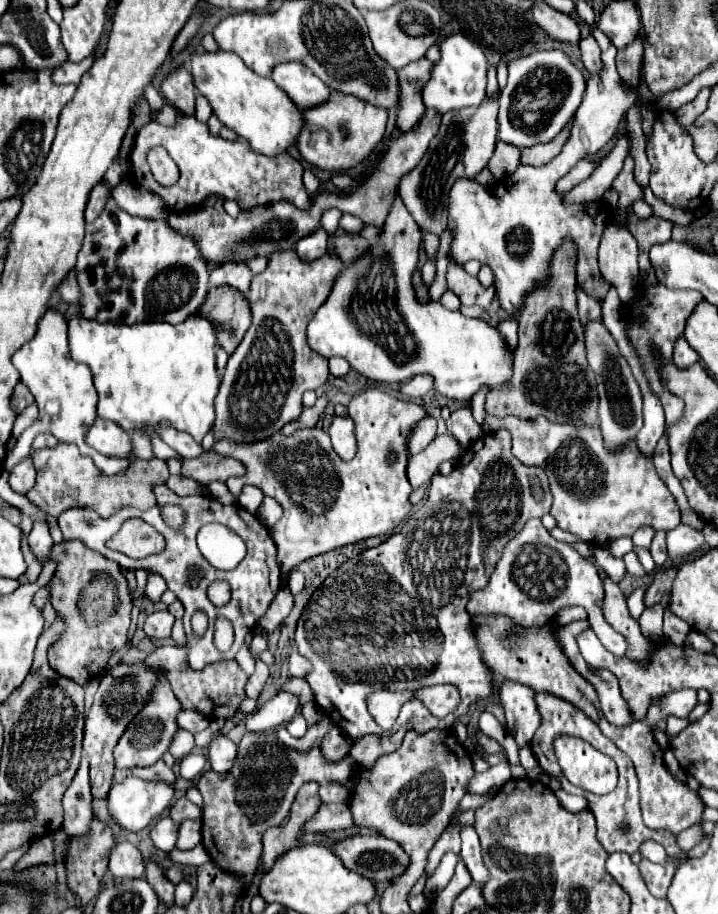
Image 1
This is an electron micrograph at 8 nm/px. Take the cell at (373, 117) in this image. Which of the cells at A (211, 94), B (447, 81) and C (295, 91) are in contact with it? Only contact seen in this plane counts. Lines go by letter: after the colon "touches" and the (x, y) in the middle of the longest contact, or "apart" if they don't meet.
A: touches (302, 128)
B: apart
C: touches (320, 104)

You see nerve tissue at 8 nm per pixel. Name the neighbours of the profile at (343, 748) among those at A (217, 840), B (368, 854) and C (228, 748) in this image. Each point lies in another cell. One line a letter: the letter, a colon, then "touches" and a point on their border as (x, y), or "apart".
A: touches (329, 761)
B: apart
C: apart

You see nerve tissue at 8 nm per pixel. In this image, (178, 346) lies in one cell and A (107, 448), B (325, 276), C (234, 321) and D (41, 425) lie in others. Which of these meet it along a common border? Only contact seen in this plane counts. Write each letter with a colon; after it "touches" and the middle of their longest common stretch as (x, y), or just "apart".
A: touches (116, 423)
B: touches (214, 402)
C: touches (214, 325)
D: touches (86, 365)

